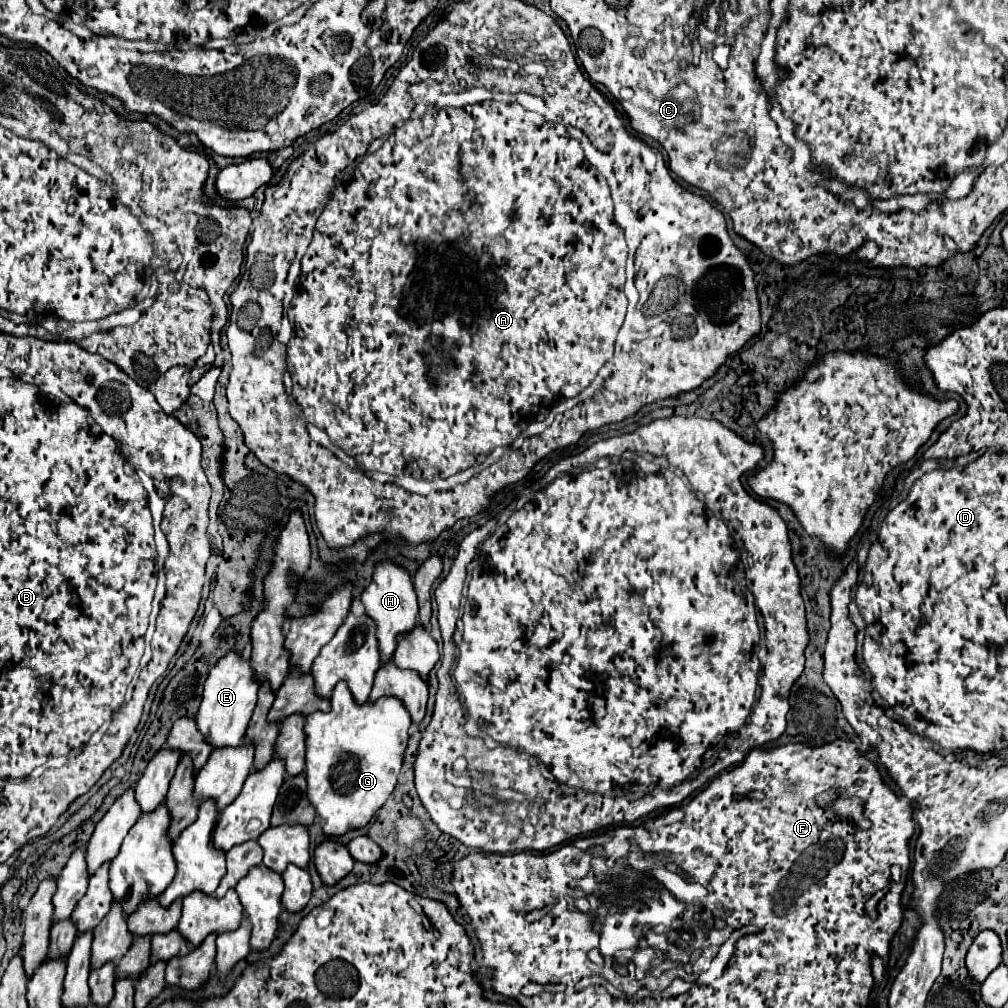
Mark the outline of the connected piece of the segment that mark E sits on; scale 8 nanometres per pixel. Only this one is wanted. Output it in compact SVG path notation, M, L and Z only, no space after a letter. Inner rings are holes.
M230 651L224 659L216 663L216 667L210 669L210 675L204 683L204 697L196 713L196 727L212 749L242 745L248 721L256 705L258 687L260 685L252 679L250 661L242 659L242 655L238 655L236 651Z

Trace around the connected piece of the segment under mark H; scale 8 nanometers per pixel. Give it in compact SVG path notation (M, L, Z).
M380 563L374 569L372 583L362 593L362 603L366 609L366 615L376 623L376 639L380 649L380 665L392 659L394 649L398 645L398 637L410 633L418 623L418 603L414 599L414 587L412 577L406 569L394 565L394 563Z

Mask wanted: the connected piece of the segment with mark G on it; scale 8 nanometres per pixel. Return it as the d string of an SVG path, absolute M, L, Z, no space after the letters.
M346 683L334 687L328 713L318 711L306 717L306 797L316 809L322 833L328 839L368 825L372 815L386 803L402 769L408 729L410 713L398 699L378 699L378 703L358 707Z

